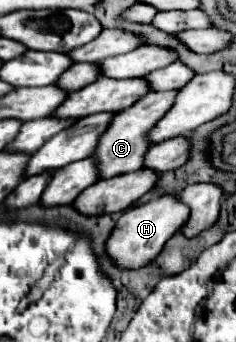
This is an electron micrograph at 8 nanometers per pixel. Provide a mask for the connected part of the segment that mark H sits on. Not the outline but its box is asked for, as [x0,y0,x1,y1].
[107,194,191,268]

